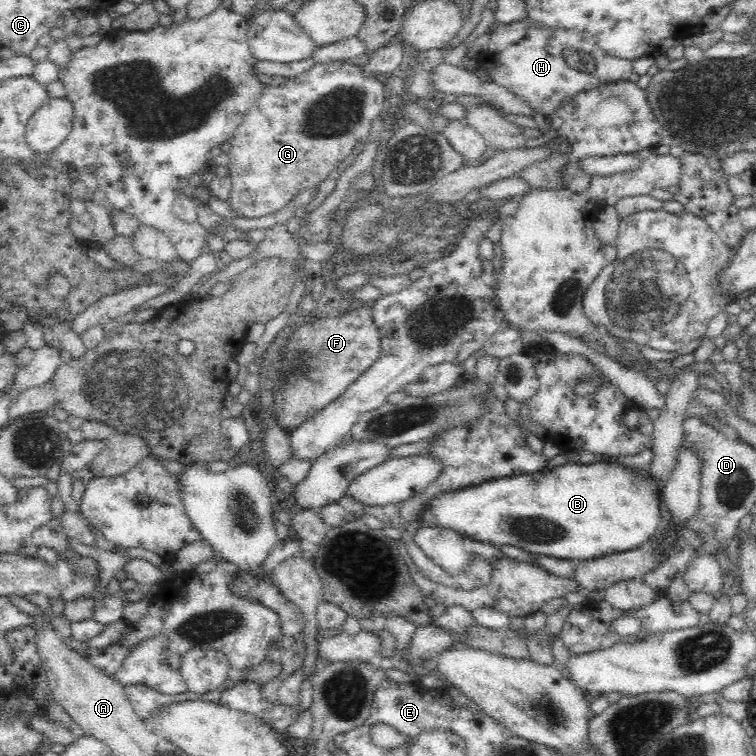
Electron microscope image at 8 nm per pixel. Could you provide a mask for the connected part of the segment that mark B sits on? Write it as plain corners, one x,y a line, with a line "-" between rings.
596,462
596,464
564,464
564,466
556,466
552,470
543,469
539,472
522,474
519,476
503,477
500,479
492,479
482,482
478,485
470,485
460,490
452,490
452,492
442,492
436,498
432,498
430,502
426,502
426,508
420,512
420,523
422,526
438,527
442,529
450,529
459,535
464,535
472,540
490,543
495,547
500,548
503,545
517,546
527,552
542,554
560,558
562,560
590,560
601,556
608,556
617,552
638,548
647,540
650,540
657,531
660,522
660,510
658,509
658,489
656,485
663,485
662,481
654,479
648,474
632,474
625,466
620,464
610,464
606,462

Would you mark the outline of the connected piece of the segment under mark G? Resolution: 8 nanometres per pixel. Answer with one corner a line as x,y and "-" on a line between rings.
332,61
326,64
314,64
310,70
303,72
295,77
287,78
284,85
275,86
274,84
263,87
262,94
259,96
256,104
246,111
243,120
236,127
234,136
229,140
230,149
226,152
229,156
229,163
227,164
228,176
231,178
231,192
227,199
227,204
230,205
232,211
236,215
245,218
260,218
260,216
267,216
286,207
294,196
307,189
318,188
321,182
325,181
330,172
337,168
337,166
346,160
351,154
356,145
362,141
366,141
370,134
372,122
378,119
380,113
388,108
386,91
387,84
381,77
365,76
363,68
359,64
346,61

